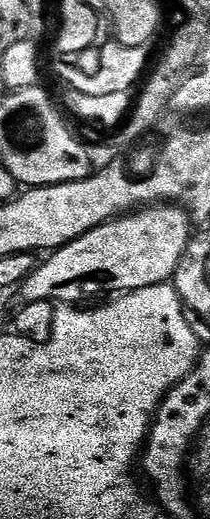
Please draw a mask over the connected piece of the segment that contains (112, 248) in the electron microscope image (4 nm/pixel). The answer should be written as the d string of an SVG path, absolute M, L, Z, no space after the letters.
M148 205L110 219L51 252L45 258L48 260L45 263L43 260L20 284L19 302L47 299L60 305L72 305L77 302L76 295L104 295L107 291L127 293L169 282L190 242L188 223L189 212L179 205Z

